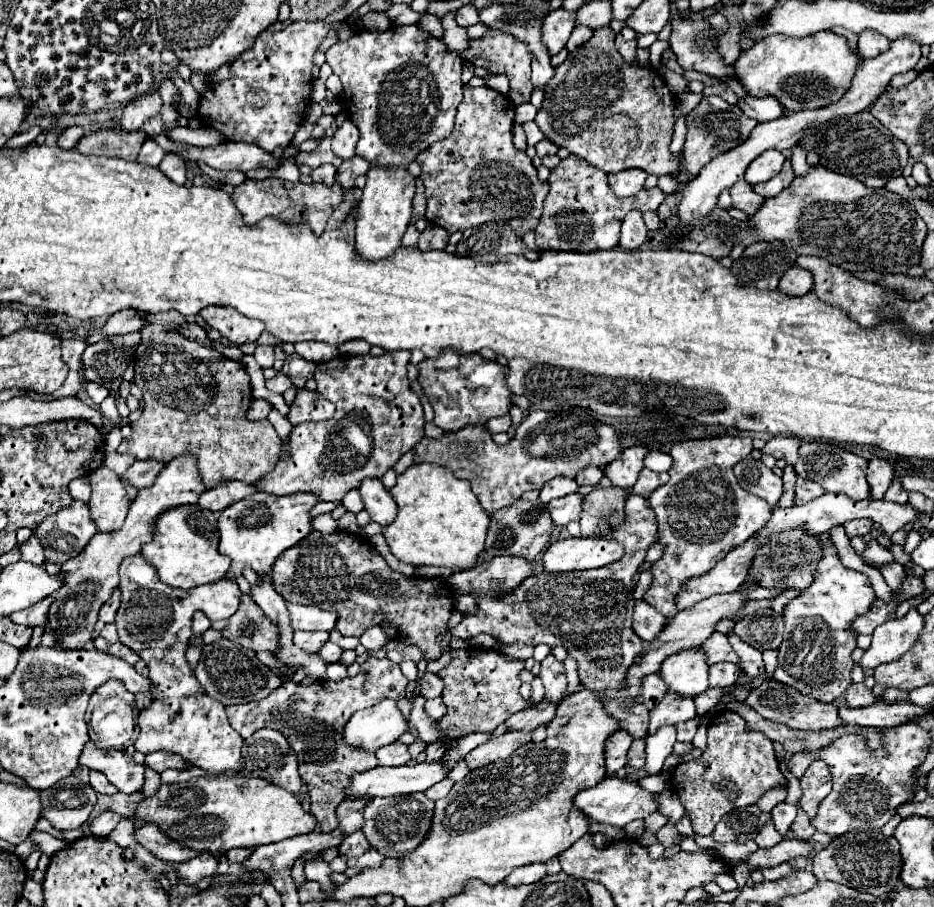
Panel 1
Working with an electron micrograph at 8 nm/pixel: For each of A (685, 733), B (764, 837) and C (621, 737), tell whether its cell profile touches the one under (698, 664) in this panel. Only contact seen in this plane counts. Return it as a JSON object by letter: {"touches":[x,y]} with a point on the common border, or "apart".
{"A":"apart","B":"apart","C":"apart"}

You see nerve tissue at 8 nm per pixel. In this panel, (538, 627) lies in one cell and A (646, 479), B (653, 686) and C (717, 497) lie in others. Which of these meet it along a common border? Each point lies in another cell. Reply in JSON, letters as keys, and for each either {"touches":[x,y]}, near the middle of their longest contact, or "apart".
{"A":{"touches":[639,495]},"B":{"touches":[645,705]},"C":{"touches":[655,519]}}

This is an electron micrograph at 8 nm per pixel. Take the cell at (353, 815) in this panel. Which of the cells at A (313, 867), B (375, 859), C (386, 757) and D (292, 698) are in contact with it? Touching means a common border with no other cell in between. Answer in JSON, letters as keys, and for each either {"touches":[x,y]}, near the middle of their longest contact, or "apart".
{"A":"apart","B":"apart","C":"apart","D":{"touches":[336,814]}}

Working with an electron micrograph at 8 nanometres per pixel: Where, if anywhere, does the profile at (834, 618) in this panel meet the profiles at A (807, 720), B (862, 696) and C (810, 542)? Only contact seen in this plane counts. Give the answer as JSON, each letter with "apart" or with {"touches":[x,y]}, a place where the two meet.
{"A":{"touches":[802,693]},"B":{"touches":[846,690]},"C":{"touches":[817,563]}}

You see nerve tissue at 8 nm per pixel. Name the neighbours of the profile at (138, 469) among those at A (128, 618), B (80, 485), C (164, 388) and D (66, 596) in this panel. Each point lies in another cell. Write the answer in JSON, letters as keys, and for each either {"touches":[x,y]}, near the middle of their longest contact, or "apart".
{"A":"apart","B":"apart","C":{"touches":[152,458]},"D":{"touches":[153,480]}}

